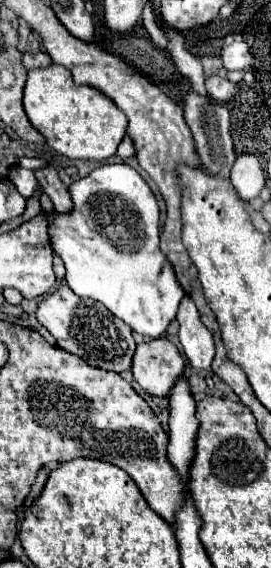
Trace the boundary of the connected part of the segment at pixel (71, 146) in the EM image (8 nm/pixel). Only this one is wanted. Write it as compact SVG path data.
M50 64L46 68L34 68L28 72L28 80L24 86L24 110L32 126L46 138L46 144L70 160L98 160L98 162L108 160L110 156L116 154L118 144L126 136L128 126L126 116L114 106L114 102L94 88L76 86L72 82L72 74L58 64Z

